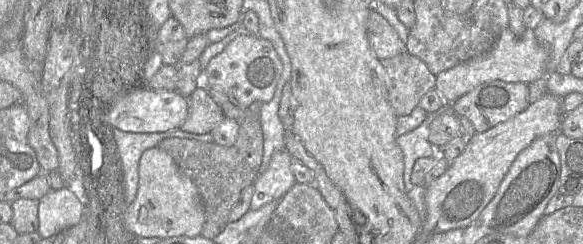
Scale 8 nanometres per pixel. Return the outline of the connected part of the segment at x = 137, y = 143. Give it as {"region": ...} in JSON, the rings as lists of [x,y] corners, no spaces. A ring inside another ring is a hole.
{"region":[[[113,128],[113,134],[119,148],[126,191],[126,208],[135,200],[139,186],[139,162],[143,152],[157,147],[166,138],[177,137],[194,139],[202,142],[215,142],[211,133],[192,134],[182,129],[174,129],[164,133],[131,133]]]}

